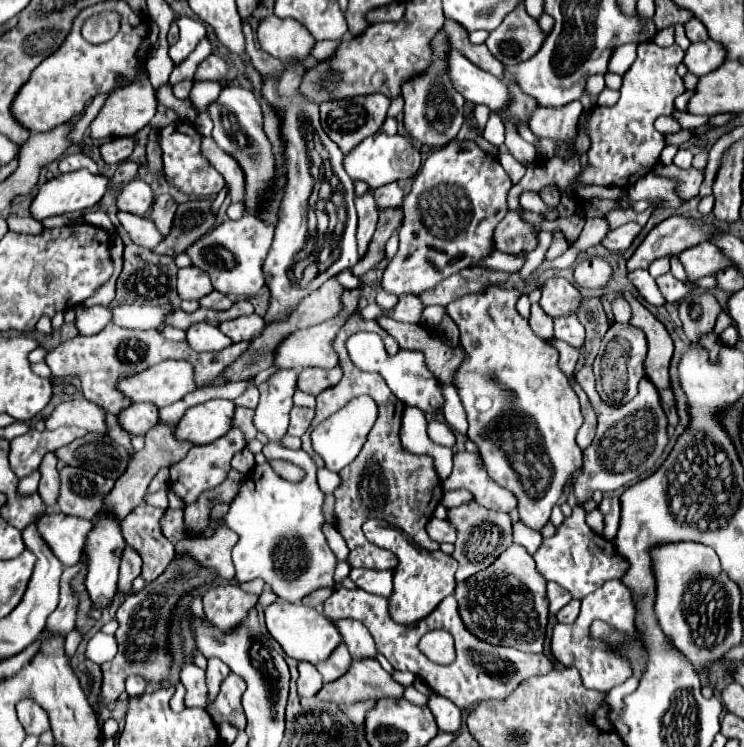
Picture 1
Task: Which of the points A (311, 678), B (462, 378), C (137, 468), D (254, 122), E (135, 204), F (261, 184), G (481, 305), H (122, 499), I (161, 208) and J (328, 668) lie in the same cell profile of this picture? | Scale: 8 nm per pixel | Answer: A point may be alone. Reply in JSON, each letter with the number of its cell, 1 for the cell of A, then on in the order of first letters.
{"A":1,"B":2,"C":3,"D":4,"E":5,"F":4,"G":2,"H":3,"I":6,"J":7}

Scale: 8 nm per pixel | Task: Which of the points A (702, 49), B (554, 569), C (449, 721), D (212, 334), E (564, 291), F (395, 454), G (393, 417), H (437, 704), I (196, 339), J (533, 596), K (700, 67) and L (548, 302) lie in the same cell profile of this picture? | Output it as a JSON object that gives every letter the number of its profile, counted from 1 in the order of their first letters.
{"A":1,"B":2,"C":3,"D":4,"E":5,"F":6,"G":6,"H":3,"I":4,"J":7,"K":1,"L":5}

